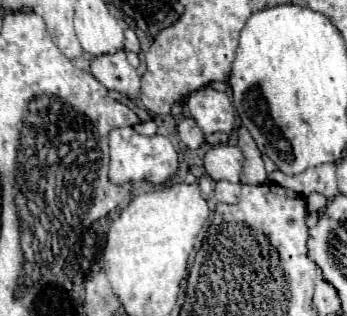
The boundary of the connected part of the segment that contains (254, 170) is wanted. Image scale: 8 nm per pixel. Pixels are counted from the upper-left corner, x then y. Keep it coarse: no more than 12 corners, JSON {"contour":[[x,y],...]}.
{"contour":[[238,128],[244,154],[240,184],[268,182],[262,154],[250,132]]}

